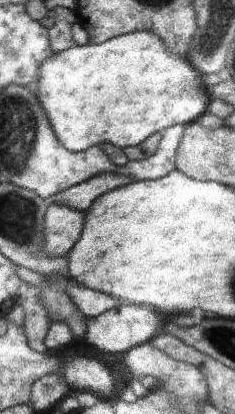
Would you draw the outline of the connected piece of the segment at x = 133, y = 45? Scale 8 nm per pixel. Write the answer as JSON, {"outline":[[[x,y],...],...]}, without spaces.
{"outline":[[[138,31],[138,33],[128,33],[128,35],[117,36],[116,38],[110,38],[105,42],[99,44],[89,43],[85,46],[79,46],[78,44],[64,51],[54,54],[52,58],[48,59],[41,67],[41,77],[37,81],[35,87],[35,94],[38,96],[39,102],[45,109],[46,115],[59,139],[67,150],[71,152],[83,152],[88,150],[89,147],[98,146],[103,144],[112,144],[116,147],[125,148],[137,146],[139,143],[145,141],[146,138],[152,134],[164,131],[169,127],[176,126],[178,124],[185,126],[191,124],[192,121],[196,121],[204,111],[206,111],[206,93],[202,95],[202,81],[200,81],[200,75],[198,71],[190,65],[190,61],[186,57],[180,57],[178,53],[170,51],[168,45],[162,41],[162,37],[156,37],[156,33],[152,31]]]}

